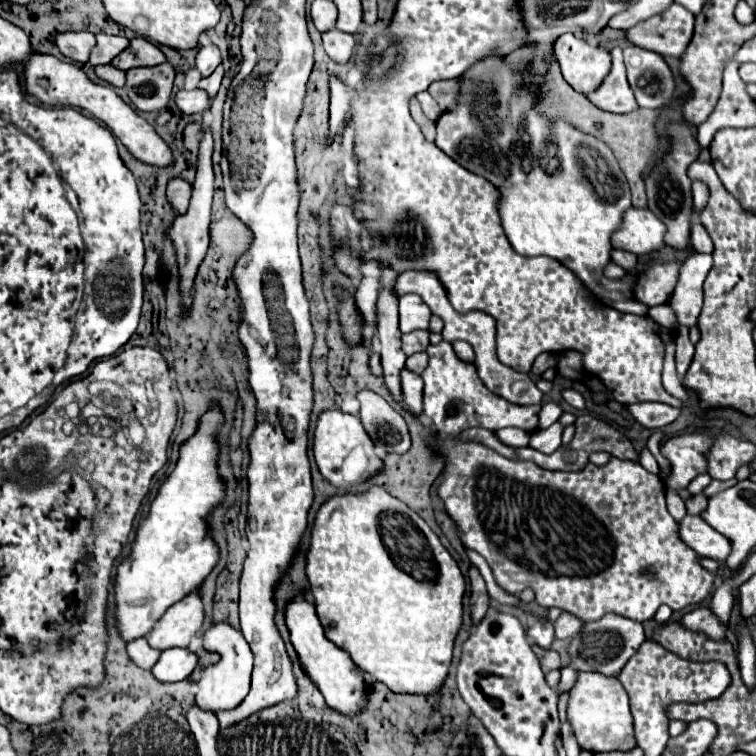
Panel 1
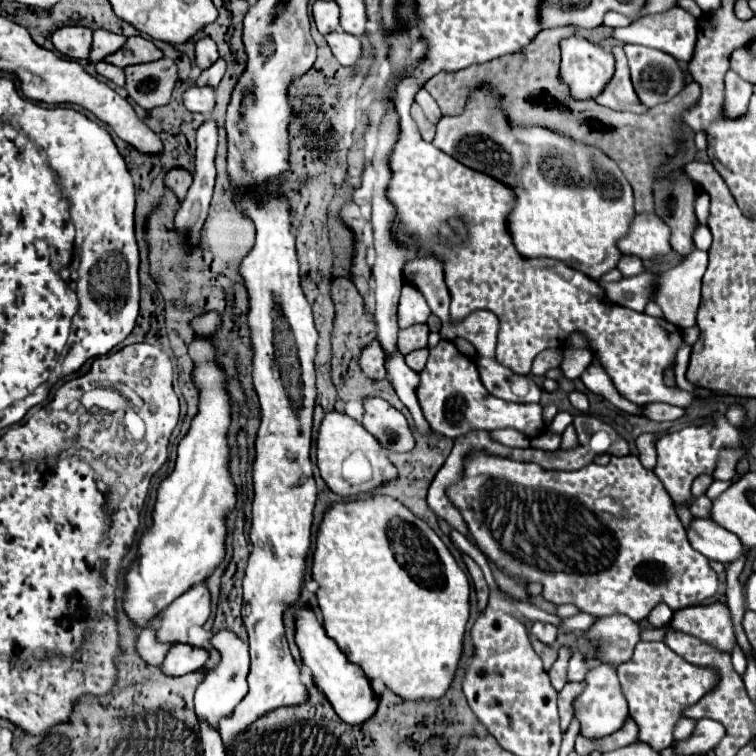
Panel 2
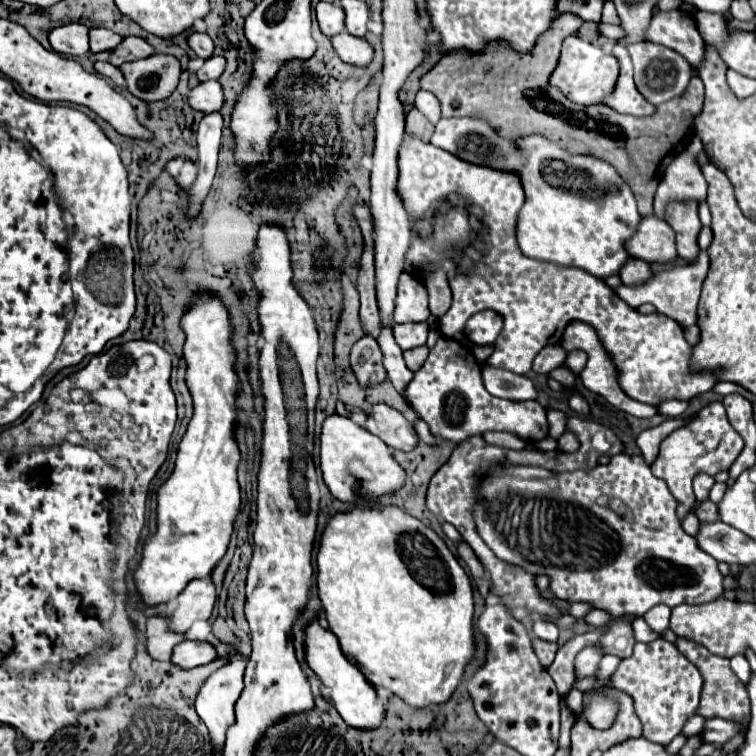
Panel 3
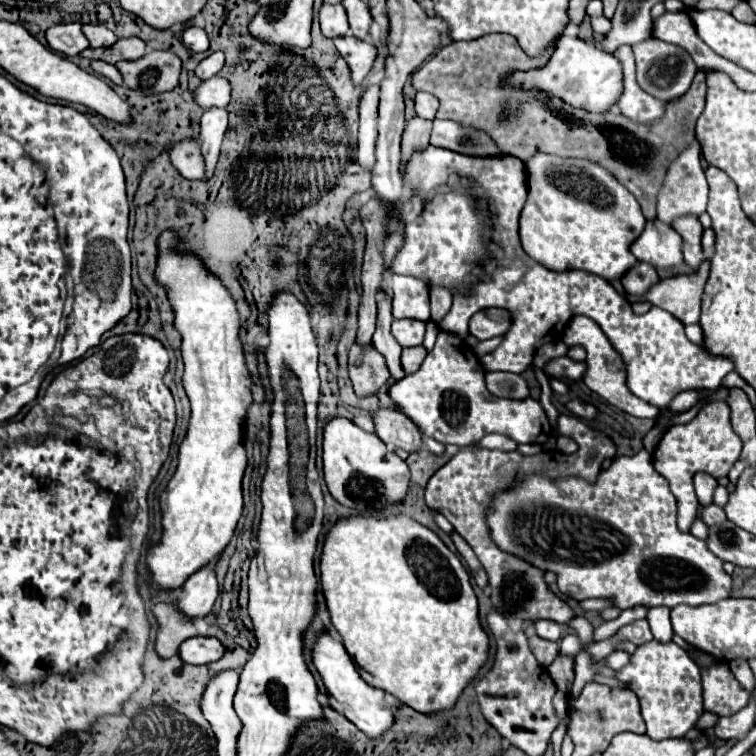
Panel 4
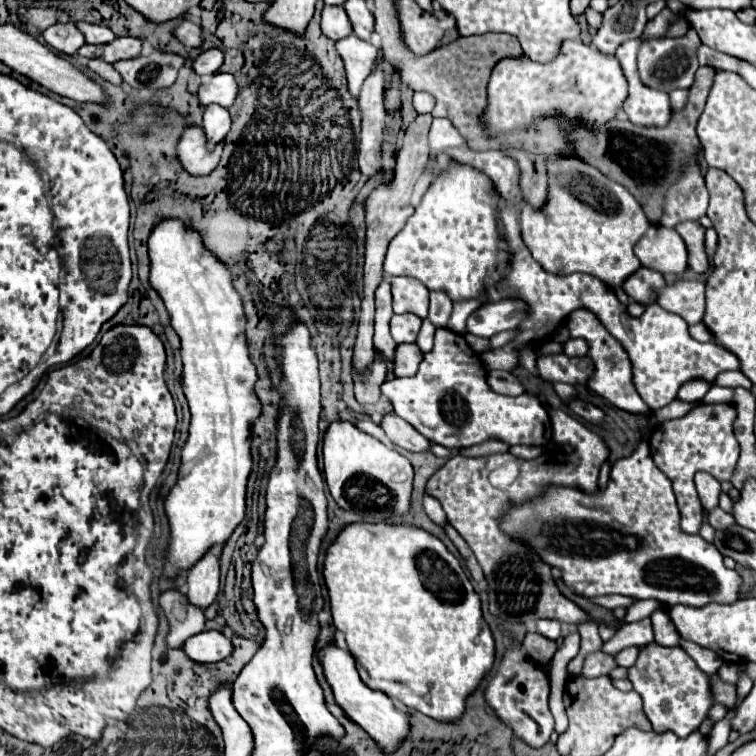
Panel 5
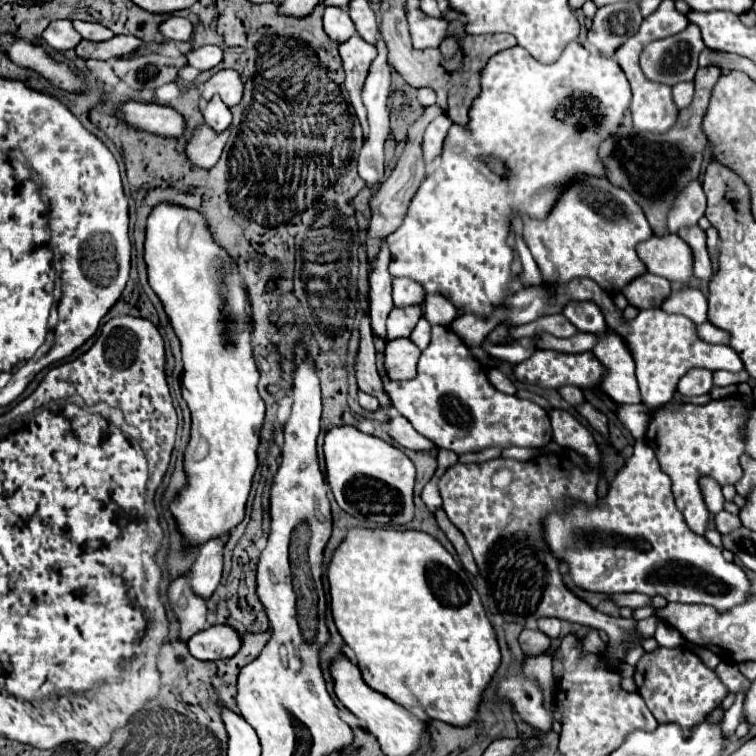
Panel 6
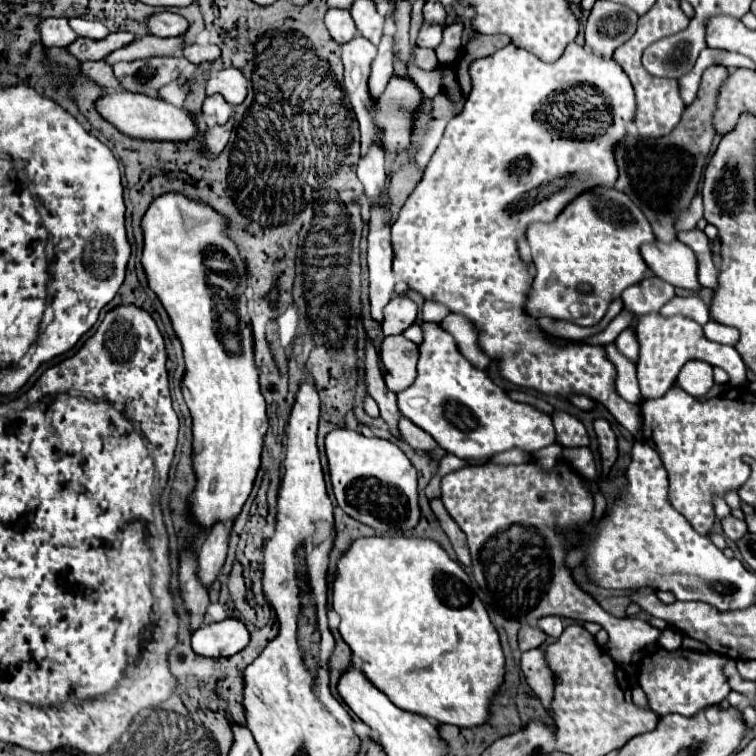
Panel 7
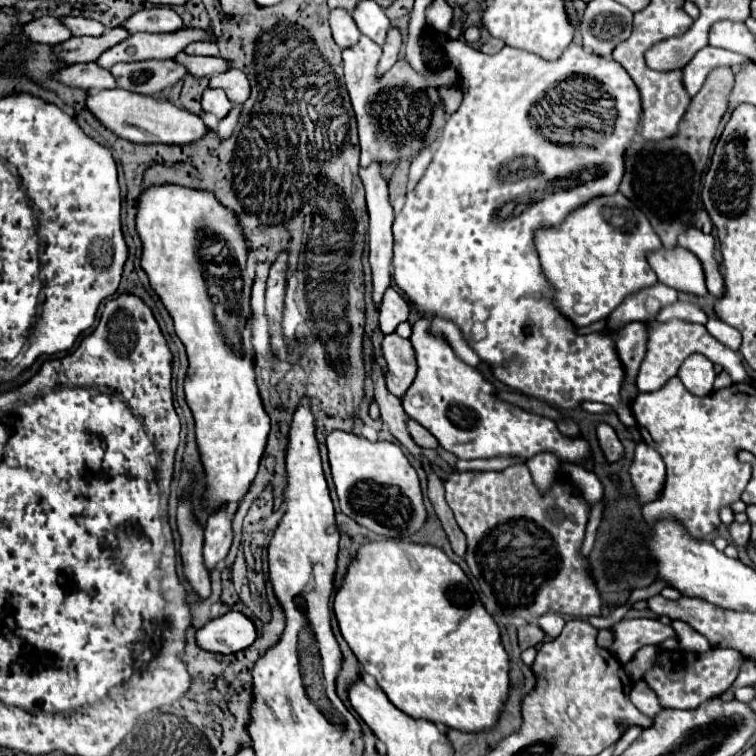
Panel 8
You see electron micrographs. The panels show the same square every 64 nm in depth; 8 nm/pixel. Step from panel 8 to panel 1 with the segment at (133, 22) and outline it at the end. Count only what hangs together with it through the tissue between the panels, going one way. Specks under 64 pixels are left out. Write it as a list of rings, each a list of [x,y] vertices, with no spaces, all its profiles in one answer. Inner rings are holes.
[[[214,44],[200,46],[198,56],[196,56],[196,68],[200,70],[202,76],[210,76],[214,68],[220,64],[220,50]]]

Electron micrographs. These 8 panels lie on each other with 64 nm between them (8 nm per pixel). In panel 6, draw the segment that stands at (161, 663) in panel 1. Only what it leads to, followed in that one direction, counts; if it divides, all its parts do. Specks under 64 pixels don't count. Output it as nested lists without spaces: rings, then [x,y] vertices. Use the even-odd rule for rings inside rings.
[[[228,624],[208,626],[196,632],[188,640],[188,648],[198,660],[220,660],[234,656],[242,646],[242,638],[236,628]]]

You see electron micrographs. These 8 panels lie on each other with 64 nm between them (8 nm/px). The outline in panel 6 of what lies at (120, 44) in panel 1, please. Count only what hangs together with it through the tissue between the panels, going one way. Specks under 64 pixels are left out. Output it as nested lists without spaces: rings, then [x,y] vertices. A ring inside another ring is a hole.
[[[74,20],[72,22],[74,28],[80,32],[82,38],[86,40],[92,40],[92,42],[104,42],[104,40],[110,40],[114,36],[112,30],[108,30],[106,26],[102,24],[96,24],[96,22],[82,22],[82,20]]]

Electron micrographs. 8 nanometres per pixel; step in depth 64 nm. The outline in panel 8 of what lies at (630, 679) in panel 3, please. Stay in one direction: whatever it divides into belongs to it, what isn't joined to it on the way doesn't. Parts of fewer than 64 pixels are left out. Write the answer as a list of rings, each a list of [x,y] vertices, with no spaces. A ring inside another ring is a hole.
[[[712,648],[704,654],[694,654],[686,650],[676,650],[676,652],[660,652],[660,658],[656,666],[646,672],[644,680],[648,686],[658,694],[660,704],[664,708],[696,708],[698,704],[706,702],[712,696],[720,696],[738,676],[740,668],[744,662],[750,658],[744,658],[744,654],[736,652],[734,648]]]

